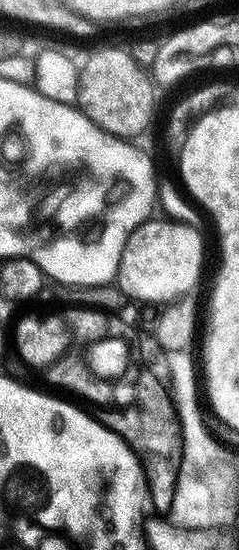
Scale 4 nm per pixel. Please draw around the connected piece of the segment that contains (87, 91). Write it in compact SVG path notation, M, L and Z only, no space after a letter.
M122 47L101 48L80 65L75 102L82 113L103 131L131 140L149 124L155 104L153 89L150 75Z

